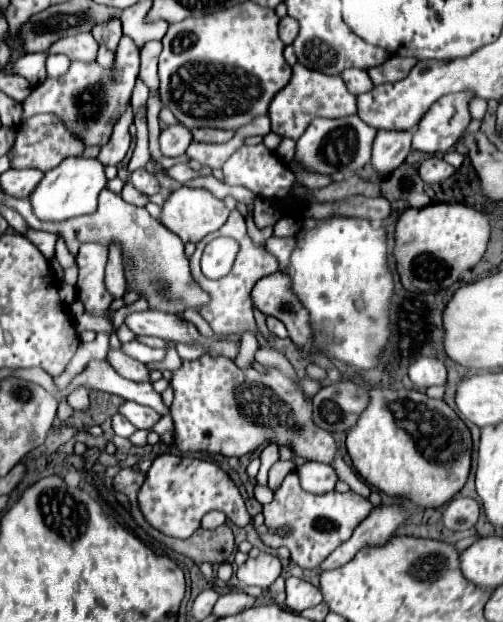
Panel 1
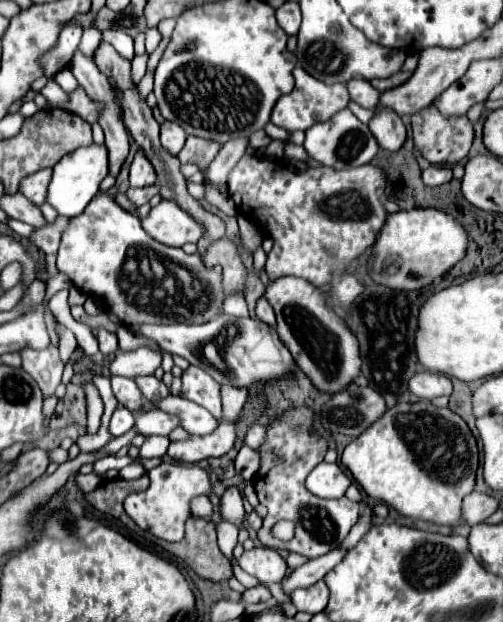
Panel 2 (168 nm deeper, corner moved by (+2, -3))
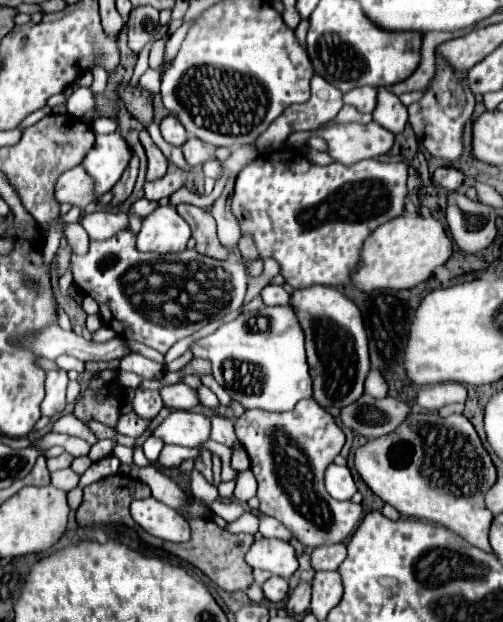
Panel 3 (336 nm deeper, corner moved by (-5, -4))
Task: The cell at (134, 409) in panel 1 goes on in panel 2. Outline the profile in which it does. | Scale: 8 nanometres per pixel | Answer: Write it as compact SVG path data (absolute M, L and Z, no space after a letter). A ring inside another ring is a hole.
M149 409L149 411L141 411L135 417L135 425L141 431L141 435L149 437L149 435L169 435L173 429L177 429L181 425L181 421L161 409Z

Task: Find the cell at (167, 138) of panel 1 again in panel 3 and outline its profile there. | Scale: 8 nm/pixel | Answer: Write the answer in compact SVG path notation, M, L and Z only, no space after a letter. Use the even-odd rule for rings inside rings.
M166 116L160 124L160 130L162 130L164 140L174 144L174 146L182 146L188 140L188 132L180 124L180 120L176 120L176 116Z

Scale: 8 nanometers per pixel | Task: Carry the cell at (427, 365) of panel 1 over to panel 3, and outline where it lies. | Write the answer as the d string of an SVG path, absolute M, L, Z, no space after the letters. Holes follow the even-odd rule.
M440 382L432 386L424 386L418 392L418 406L424 410L440 410L444 404L452 402L464 402L466 400L466 388L458 382Z

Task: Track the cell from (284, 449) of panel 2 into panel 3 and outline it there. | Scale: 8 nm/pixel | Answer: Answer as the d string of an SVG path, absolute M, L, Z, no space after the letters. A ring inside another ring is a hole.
M300 400L294 410L290 412L266 412L266 410L246 410L236 422L234 430L238 440L244 444L248 456L250 456L250 470L254 472L258 480L258 498L260 498L260 512L266 516L272 516L280 520L292 536L302 544L310 548L320 548L326 544L338 544L344 542L352 532L358 528L364 510L362 504L338 502L332 496L328 496L324 488L324 470L326 466L340 454L344 446L344 432L334 422L332 414L328 414L316 400Z

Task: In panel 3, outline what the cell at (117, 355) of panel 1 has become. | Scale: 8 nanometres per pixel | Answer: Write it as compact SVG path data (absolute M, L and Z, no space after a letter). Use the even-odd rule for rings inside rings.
M182 382L162 386L160 396L164 400L164 406L170 408L170 410L190 410L190 408L198 406L196 392L190 386L182 384Z

